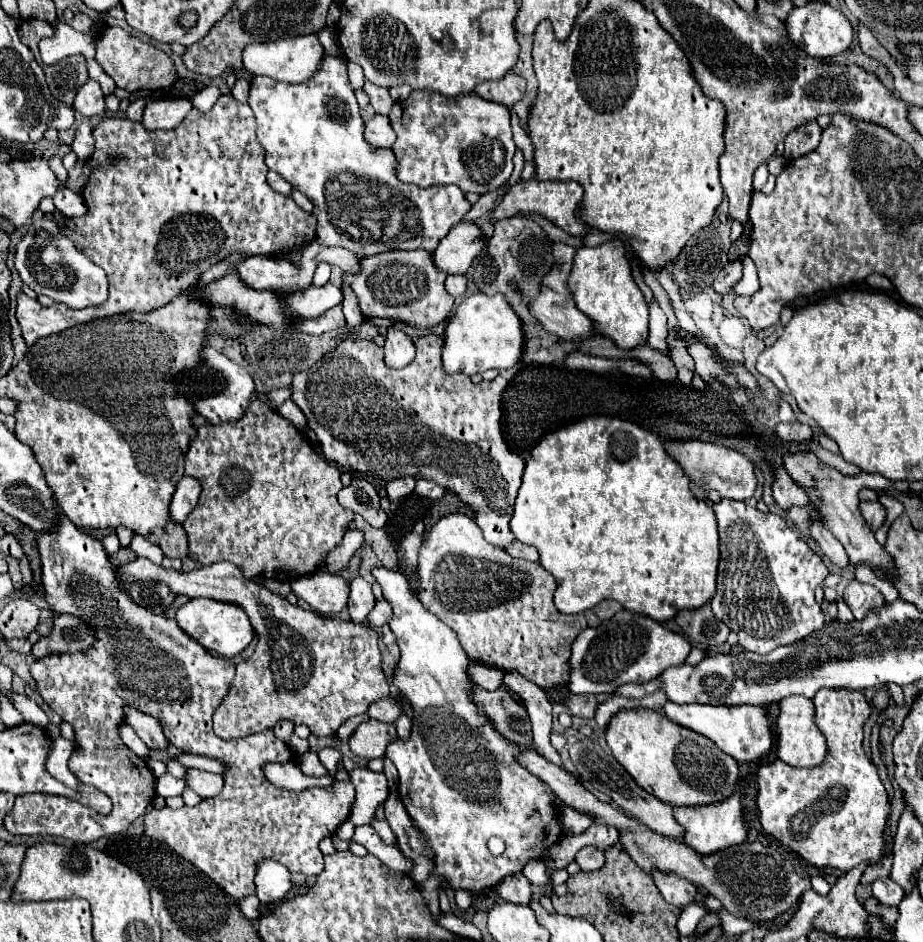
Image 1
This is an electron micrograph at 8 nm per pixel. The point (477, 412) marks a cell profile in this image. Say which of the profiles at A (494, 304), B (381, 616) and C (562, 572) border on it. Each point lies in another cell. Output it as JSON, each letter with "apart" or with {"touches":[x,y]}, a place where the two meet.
{"A":{"touches":[442,365]},"B":"apart","C":{"touches":[514,501]}}

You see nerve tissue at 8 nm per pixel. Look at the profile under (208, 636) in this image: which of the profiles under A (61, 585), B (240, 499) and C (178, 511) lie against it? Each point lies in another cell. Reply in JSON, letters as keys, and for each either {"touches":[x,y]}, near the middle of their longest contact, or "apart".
{"A":{"touches":[200,643]},"B":"apart","C":"apart"}

